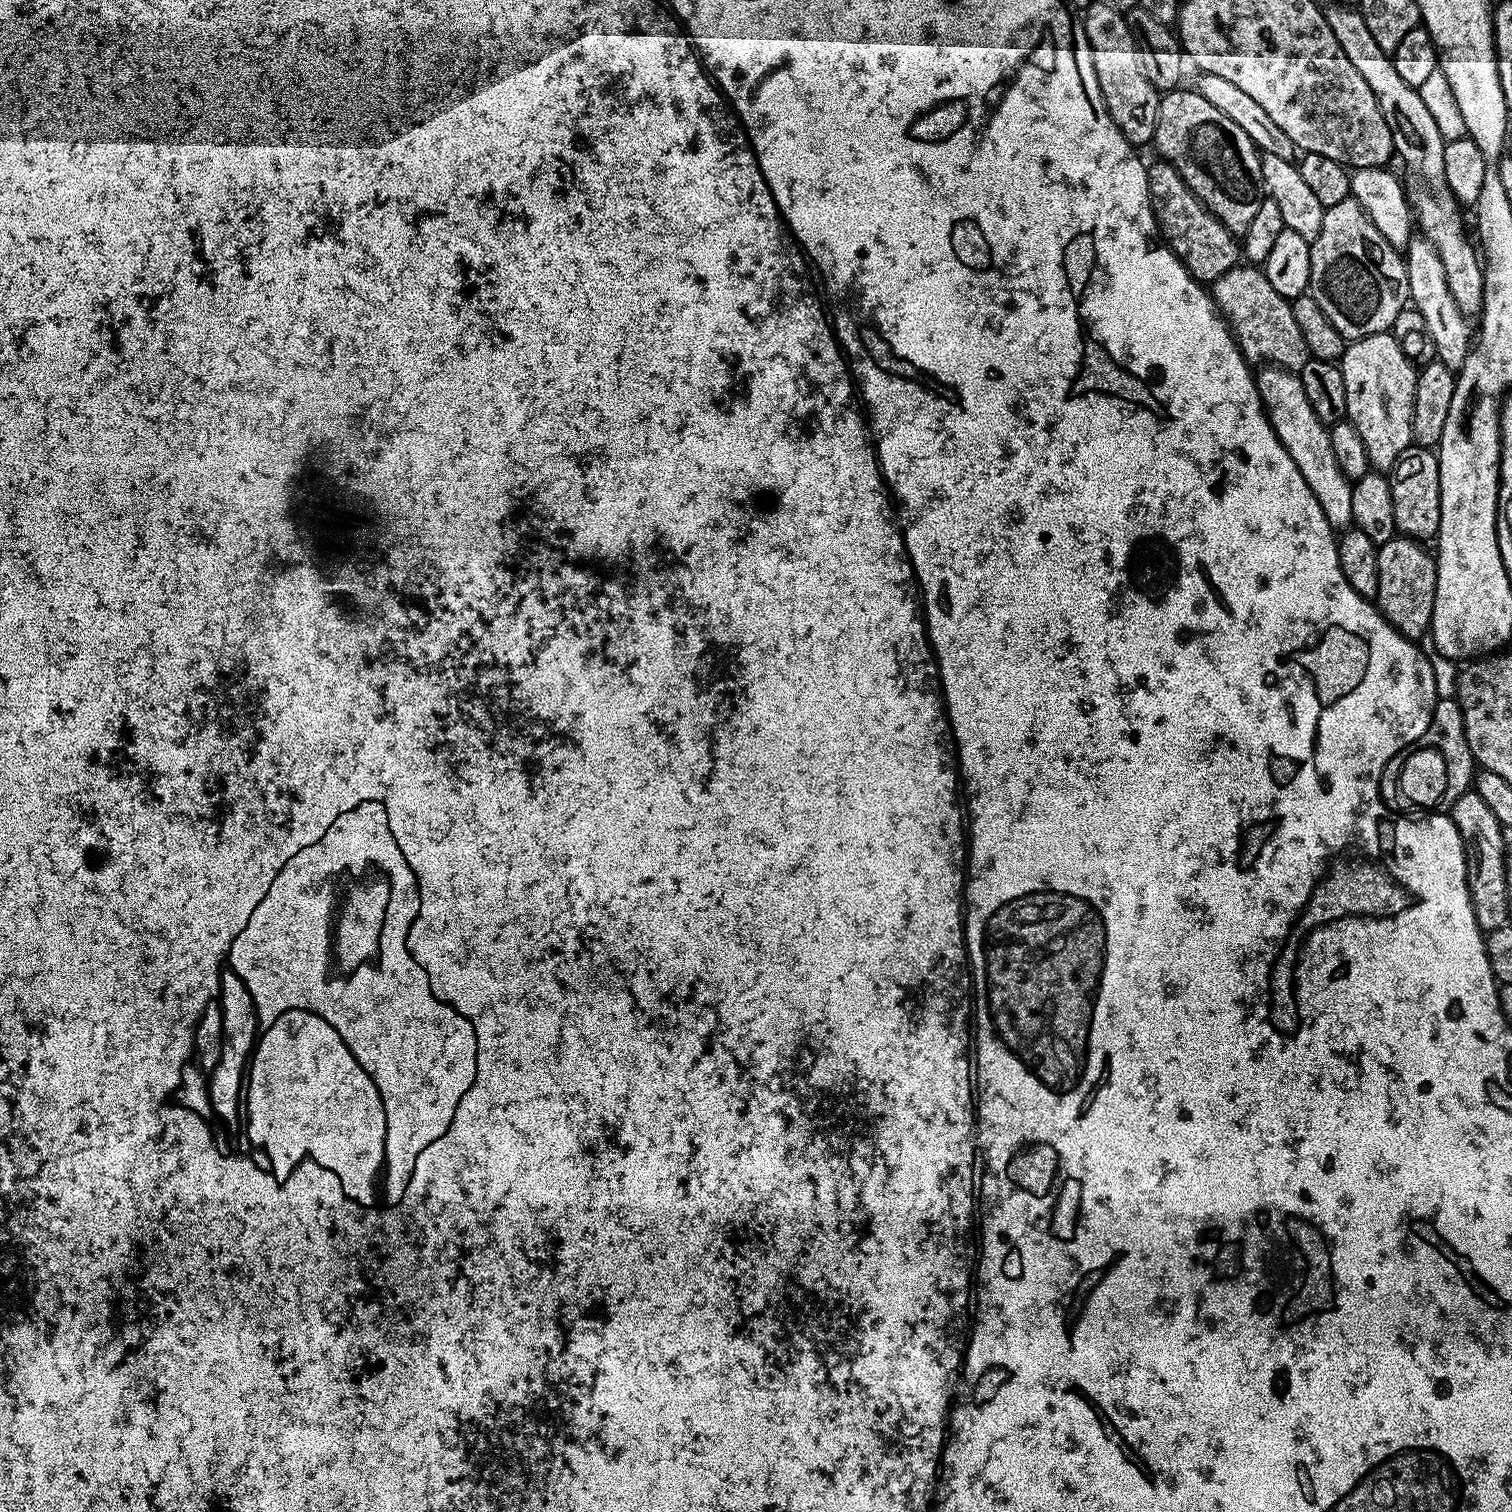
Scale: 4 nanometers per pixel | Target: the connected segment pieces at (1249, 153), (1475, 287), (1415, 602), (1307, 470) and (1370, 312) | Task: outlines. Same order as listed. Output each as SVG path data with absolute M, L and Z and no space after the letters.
M1181 86L1161 95L1154 148L1160 151L1159 159L1178 170L1182 182L1186 182L1202 206L1206 206L1206 210L1210 210L1233 236L1243 237L1266 196L1260 165L1262 153L1242 126L1226 118L1222 110L1214 110L1200 92L1187 92L1186 88Z
M1327 3L1323 5L1323 9L1326 22L1330 22L1330 30L1334 30L1334 38L1338 38L1338 46L1342 46L1346 58L1350 58L1351 64L1358 69L1358 74L1362 74L1362 78L1366 78L1366 86L1370 86L1370 90L1374 90L1374 98L1382 110L1382 118L1386 118L1386 126L1390 126L1390 134L1396 147L1395 155L1401 156L1405 166L1408 167L1409 174L1416 176L1412 188L1410 184L1407 189L1408 202L1419 231L1420 228L1424 231L1421 232L1423 239L1432 241L1438 250L1438 258L1442 260L1442 267L1446 273L1446 286L1450 286L1450 294L1454 294L1454 302L1458 302L1458 310L1462 310L1464 315L1469 318L1475 317L1484 307L1484 265L1473 241L1471 244L1464 237L1462 220L1458 212L1460 211L1459 205L1450 186L1446 186L1446 174L1444 173L1444 145L1446 141L1434 123L1434 117L1431 116L1430 110L1426 110L1426 102L1422 102L1420 89L1410 86L1410 82L1405 82L1398 74L1398 70L1394 70L1391 55L1384 52L1382 46L1378 46L1378 42L1374 42L1370 29L1366 27L1366 18L1362 18L1360 11L1355 7L1347 8L1344 4Z
M1397 534L1390 542L1379 545L1378 594L1374 603L1388 621L1408 640L1427 637L1432 627L1434 598L1436 597L1436 562L1431 551L1411 536Z
M1264 366L1255 373L1255 377L1256 389L1260 392L1260 401L1264 403L1270 426L1282 446L1286 446L1286 454L1294 458L1294 466L1298 466L1302 478L1306 478L1306 486L1314 490L1314 498L1318 498L1318 506L1322 506L1326 522L1330 522L1333 530L1347 529L1352 524L1350 494L1353 481L1342 474L1338 460L1334 458L1334 449L1330 447L1328 428L1318 414L1314 414L1314 406L1310 406L1310 398L1306 398L1299 375L1287 368Z
M1355 198L1338 202L1338 206L1330 206L1324 210L1322 230L1318 230L1318 238L1310 241L1310 282L1308 292L1322 306L1322 314L1334 322L1334 330L1344 335L1345 341L1361 340L1364 336L1387 332L1392 327L1394 318L1409 303L1408 269L1404 266L1404 256L1382 234L1378 226L1370 222L1366 210Z

